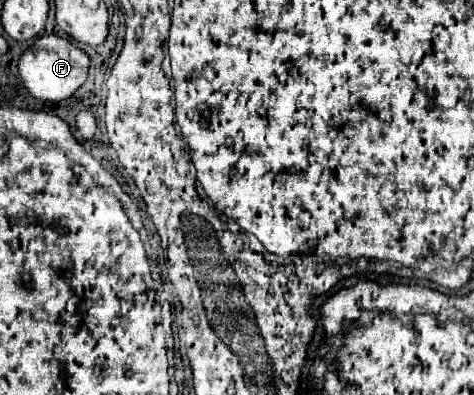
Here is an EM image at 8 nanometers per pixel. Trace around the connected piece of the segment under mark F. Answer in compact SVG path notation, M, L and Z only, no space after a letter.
M42 35L34 41L30 49L26 49L20 55L18 73L26 91L32 97L42 101L62 101L70 97L86 81L88 65L90 65L88 55L68 39L62 39L56 35Z

